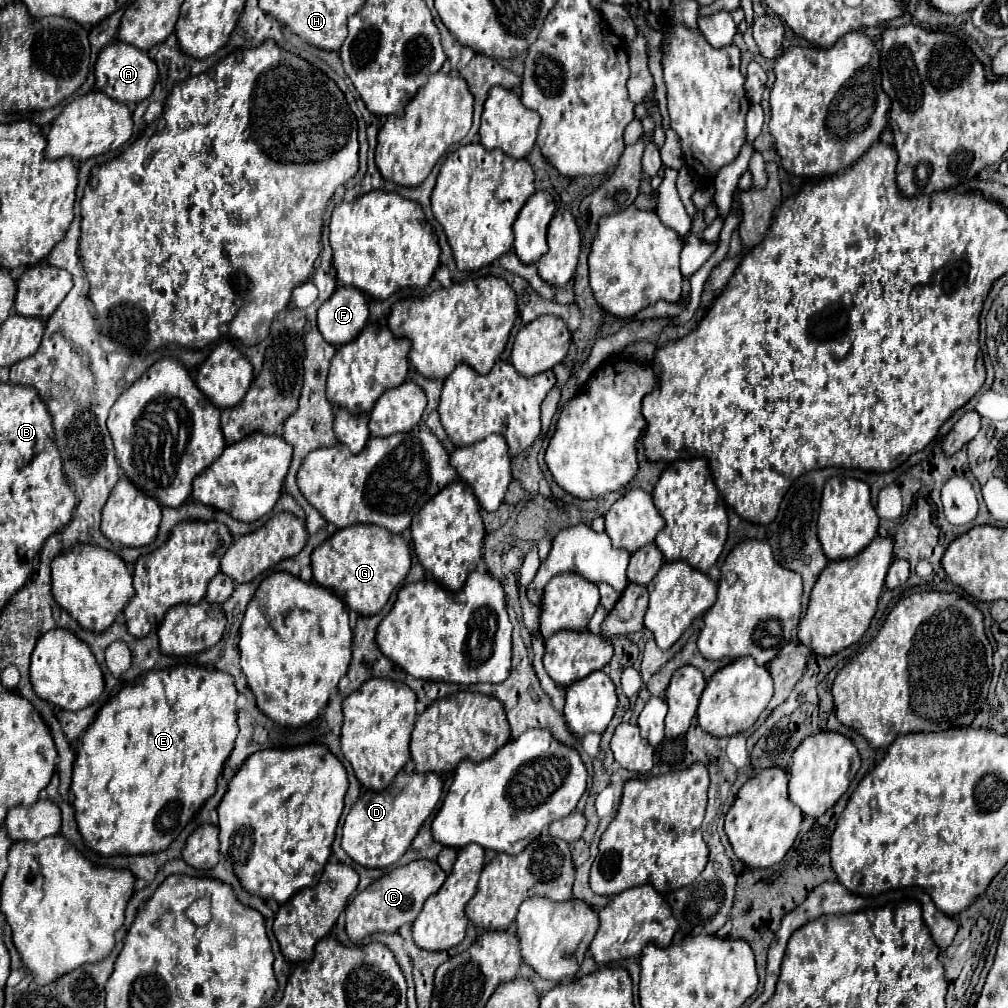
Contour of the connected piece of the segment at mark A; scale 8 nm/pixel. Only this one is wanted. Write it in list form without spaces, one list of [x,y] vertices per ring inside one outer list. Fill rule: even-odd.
[[[115,40],[99,52],[99,58],[95,62],[95,78],[95,88],[111,96],[113,100],[119,100],[123,104],[137,104],[151,96],[157,80],[157,66],[147,52]]]

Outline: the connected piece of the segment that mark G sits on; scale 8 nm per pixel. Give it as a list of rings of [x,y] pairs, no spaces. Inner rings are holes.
[[[355,524],[337,530],[317,546],[311,556],[311,568],[315,582],[333,590],[349,610],[373,616],[385,606],[389,594],[401,584],[401,580],[405,580],[411,568],[411,548],[401,534],[385,532],[385,528],[379,526]]]

